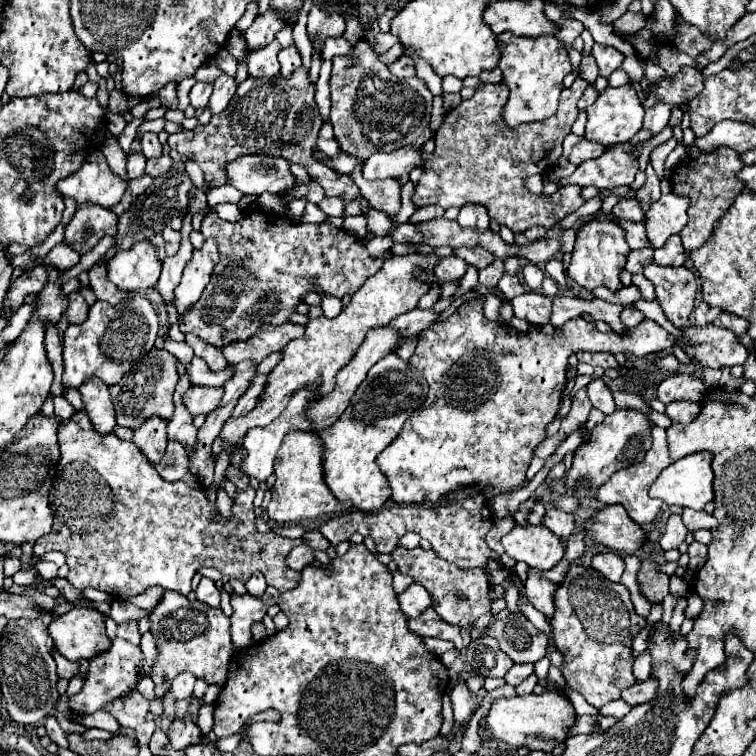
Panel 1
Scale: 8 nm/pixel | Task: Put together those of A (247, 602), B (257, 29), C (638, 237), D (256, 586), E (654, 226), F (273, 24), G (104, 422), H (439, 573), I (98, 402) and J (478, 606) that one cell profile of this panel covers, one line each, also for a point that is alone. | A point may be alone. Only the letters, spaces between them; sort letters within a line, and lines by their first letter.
A
B F
C
D
E
G I
H J

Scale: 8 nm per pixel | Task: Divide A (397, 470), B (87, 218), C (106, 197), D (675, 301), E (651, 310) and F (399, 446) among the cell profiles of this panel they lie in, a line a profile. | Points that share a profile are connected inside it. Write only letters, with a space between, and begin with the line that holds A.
A F
B
C
D
E

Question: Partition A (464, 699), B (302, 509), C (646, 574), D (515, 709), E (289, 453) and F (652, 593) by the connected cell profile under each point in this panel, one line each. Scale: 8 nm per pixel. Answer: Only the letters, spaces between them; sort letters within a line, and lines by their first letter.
A
B E
C F
D

